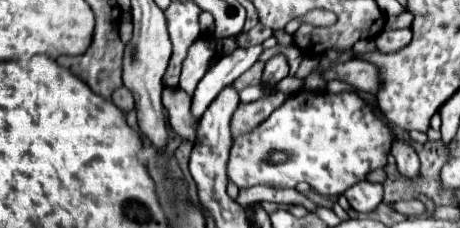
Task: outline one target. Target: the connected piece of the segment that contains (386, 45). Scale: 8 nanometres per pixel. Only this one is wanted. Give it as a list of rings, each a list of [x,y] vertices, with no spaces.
[[[384,29],[382,35],[376,37],[376,45],[382,53],[394,53],[400,51],[402,47],[406,47],[412,39],[412,31],[410,29]]]

